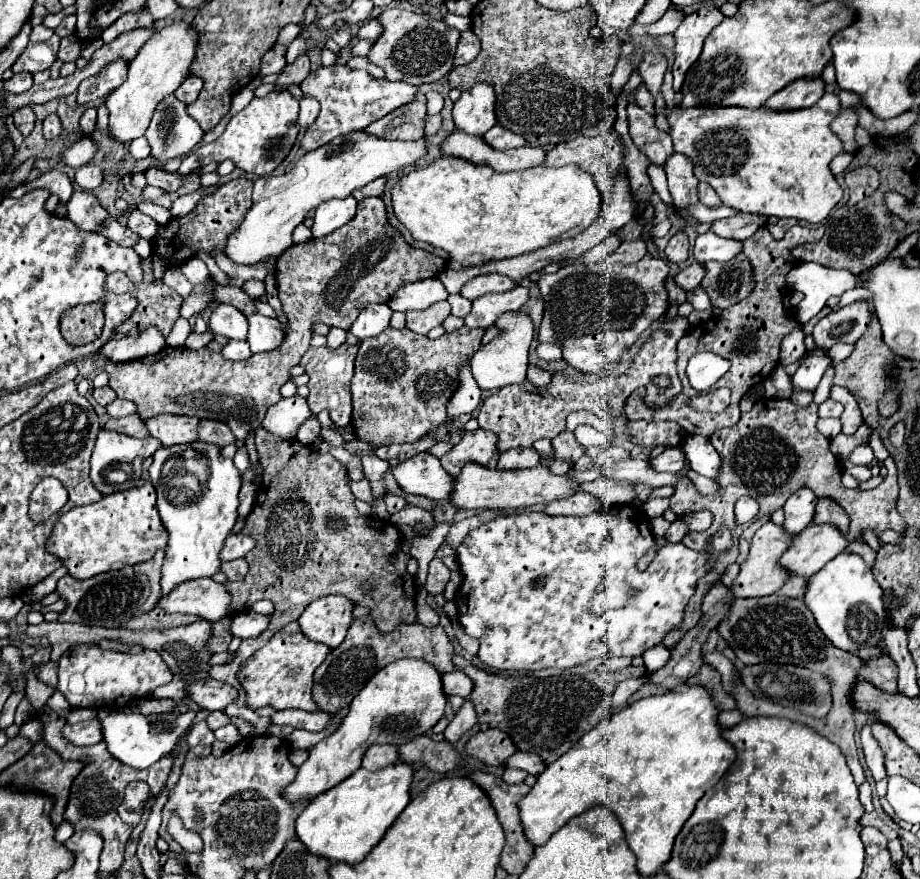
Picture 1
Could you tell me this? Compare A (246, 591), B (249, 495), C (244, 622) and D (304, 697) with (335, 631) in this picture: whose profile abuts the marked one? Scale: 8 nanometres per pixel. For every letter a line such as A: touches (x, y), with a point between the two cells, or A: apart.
A: touches (326, 595)
B: apart
C: apart
D: touches (310, 637)

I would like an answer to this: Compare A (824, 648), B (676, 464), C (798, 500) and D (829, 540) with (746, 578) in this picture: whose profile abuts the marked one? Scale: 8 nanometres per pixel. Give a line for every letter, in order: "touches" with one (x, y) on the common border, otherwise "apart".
A: touches (755, 597)
B: apart
C: touches (787, 530)
D: touches (783, 554)

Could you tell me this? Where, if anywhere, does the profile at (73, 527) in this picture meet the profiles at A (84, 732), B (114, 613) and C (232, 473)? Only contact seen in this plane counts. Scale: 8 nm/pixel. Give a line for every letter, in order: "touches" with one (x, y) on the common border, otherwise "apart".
A: apart
B: touches (116, 570)
C: touches (159, 513)

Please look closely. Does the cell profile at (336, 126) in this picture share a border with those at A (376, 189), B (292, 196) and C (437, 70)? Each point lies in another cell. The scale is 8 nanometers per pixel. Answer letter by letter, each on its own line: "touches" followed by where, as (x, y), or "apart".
A: apart
B: touches (335, 137)
C: touches (401, 81)

